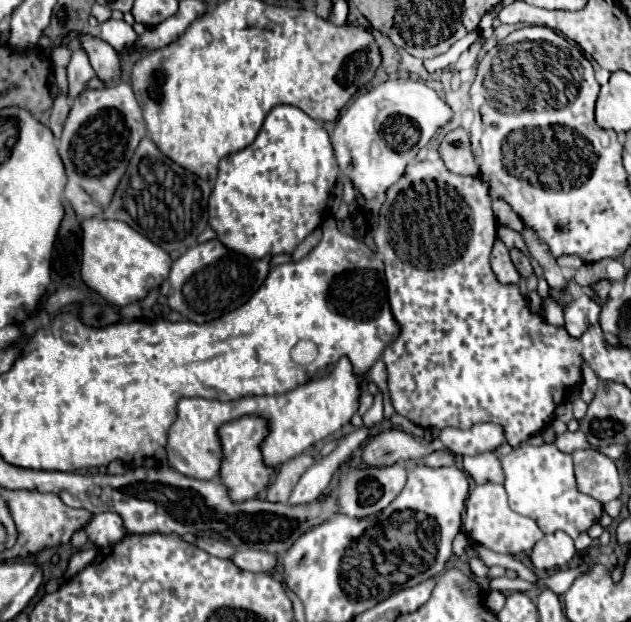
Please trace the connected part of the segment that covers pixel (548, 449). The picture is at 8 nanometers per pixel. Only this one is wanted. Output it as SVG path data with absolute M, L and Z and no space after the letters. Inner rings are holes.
M522 444L510 454L502 456L502 468L506 474L504 488L508 492L510 508L522 516L532 518L544 534L564 530L572 538L578 538L578 534L586 532L592 524L598 522L602 504L578 490L572 456L560 452L556 446Z

